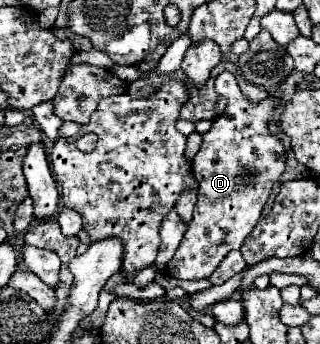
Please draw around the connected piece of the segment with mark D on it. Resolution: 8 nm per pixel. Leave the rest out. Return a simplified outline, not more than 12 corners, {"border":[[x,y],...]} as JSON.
{"border":[[242,96],[192,160],[198,202],[164,274],[206,280],[238,250],[286,168],[280,100]]}

